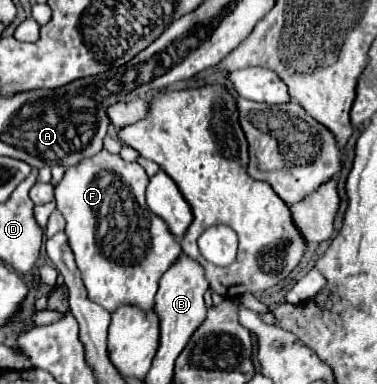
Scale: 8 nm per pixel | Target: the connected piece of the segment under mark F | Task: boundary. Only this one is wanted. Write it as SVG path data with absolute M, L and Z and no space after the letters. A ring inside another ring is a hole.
M102 149L96 153L96 157L88 157L88 161L80 161L80 165L68 167L62 181L54 187L56 207L66 219L66 235L76 255L88 297L110 313L124 303L138 305L144 311L152 309L160 277L182 253L178 239L168 233L168 225L164 225L164 221L148 209L146 185L148 175L136 161L122 161L120 155L112 155Z

